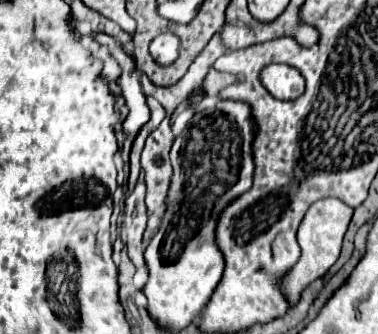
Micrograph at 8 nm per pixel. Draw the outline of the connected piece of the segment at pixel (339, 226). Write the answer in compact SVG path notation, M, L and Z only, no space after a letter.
M338 198L318 200L306 212L297 232L298 244L302 246L302 256L300 256L300 262L296 262L294 268L288 272L288 276L284 278L284 292L288 296L290 306L296 304L304 286L308 286L316 278L322 278L328 272L328 268L338 260L340 248L342 248L342 238L352 220L352 212L354 210Z

